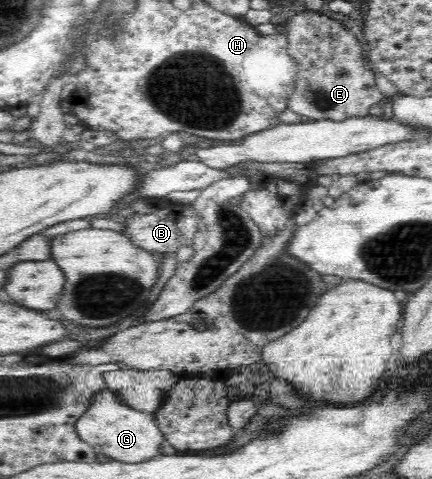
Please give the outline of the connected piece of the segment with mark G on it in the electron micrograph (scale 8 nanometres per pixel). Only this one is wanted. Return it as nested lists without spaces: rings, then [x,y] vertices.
[[[108,389],[94,395],[92,405],[82,413],[76,421],[76,431],[96,453],[102,453],[116,461],[142,463],[156,457],[158,449],[166,441],[166,436],[160,431],[153,414],[132,409],[119,399],[117,393]]]

